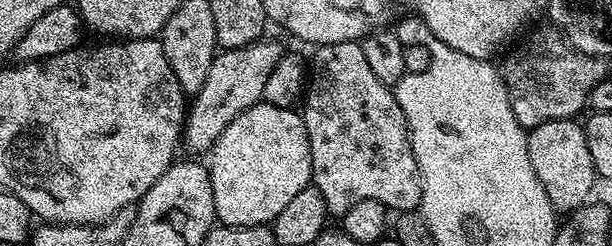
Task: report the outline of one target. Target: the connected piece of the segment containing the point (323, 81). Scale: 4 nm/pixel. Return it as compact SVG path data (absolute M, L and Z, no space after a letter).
M358 42L319 46L313 53L314 67L309 67L304 93L306 107L302 106L300 113L312 152L310 177L320 196L324 196L327 215L344 215L360 200L380 200L390 212L418 210L422 205L422 173L412 152L406 117L393 89L376 80L368 56L364 56L364 48Z

